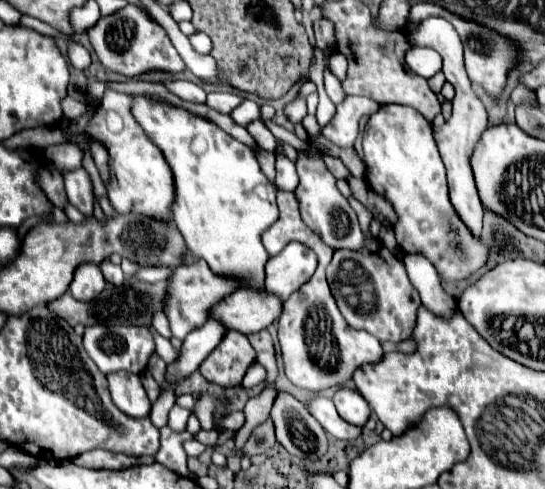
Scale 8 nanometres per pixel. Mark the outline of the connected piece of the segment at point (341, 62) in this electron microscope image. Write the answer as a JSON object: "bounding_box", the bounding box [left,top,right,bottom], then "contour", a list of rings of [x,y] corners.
{"bounding_box":[329,52,348,81],"contour":[[[335,52],[330,57],[329,69],[341,81],[343,81],[346,77],[347,68],[348,68],[348,61],[347,61],[347,58],[343,54],[339,52]]]}

